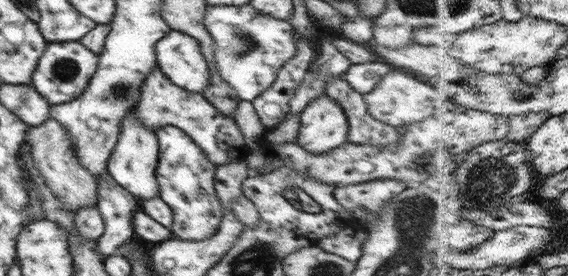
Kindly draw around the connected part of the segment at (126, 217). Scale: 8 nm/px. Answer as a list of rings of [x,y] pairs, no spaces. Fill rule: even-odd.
[[[98,177],[96,208],[104,220],[104,234],[98,238],[98,252],[105,258],[134,236],[133,215],[141,211],[140,200],[119,183]]]

